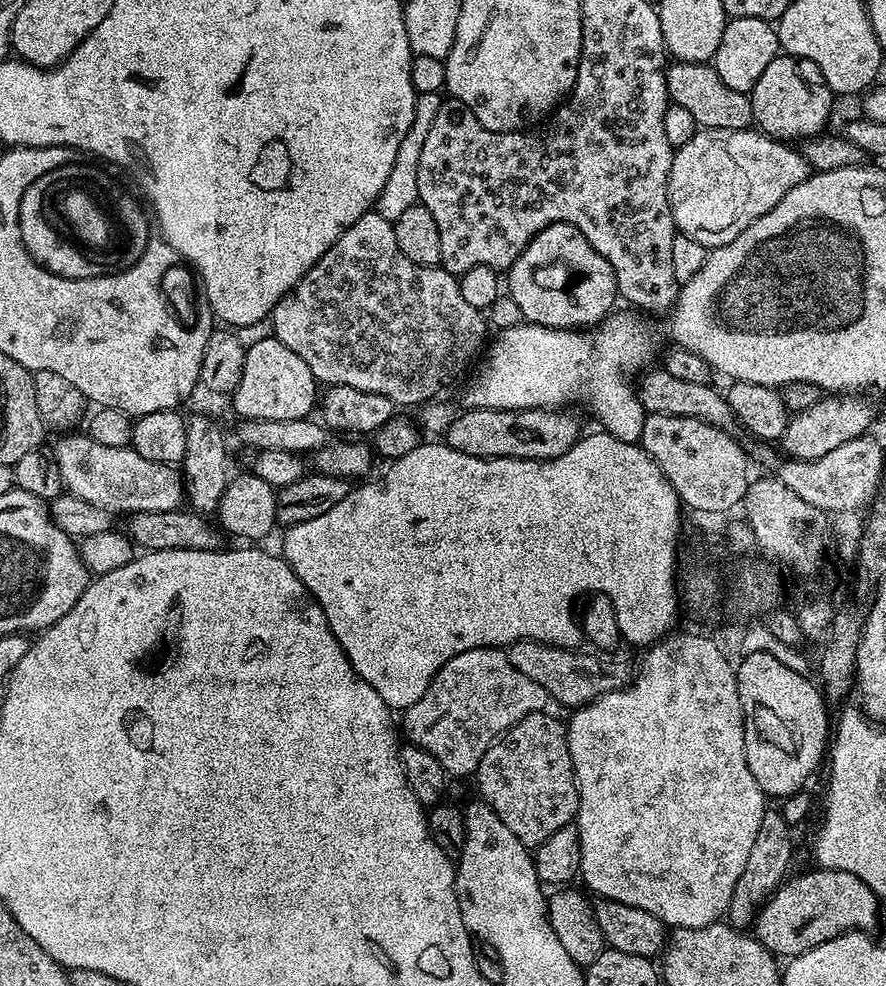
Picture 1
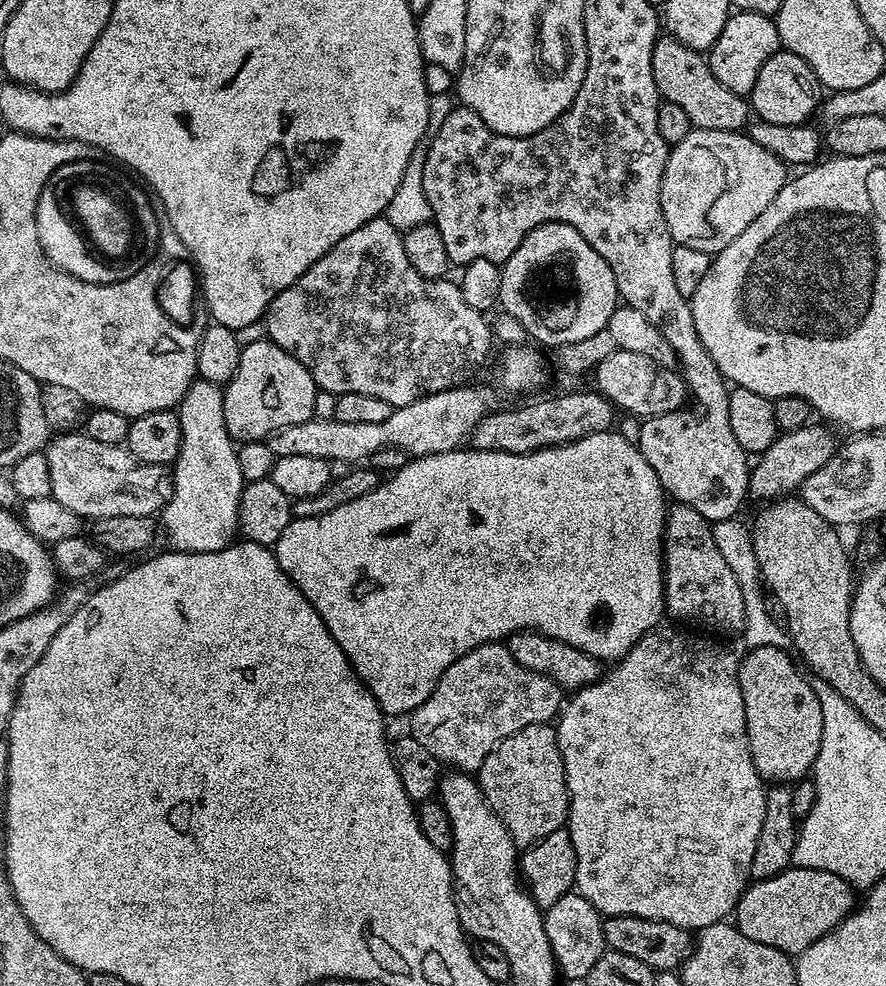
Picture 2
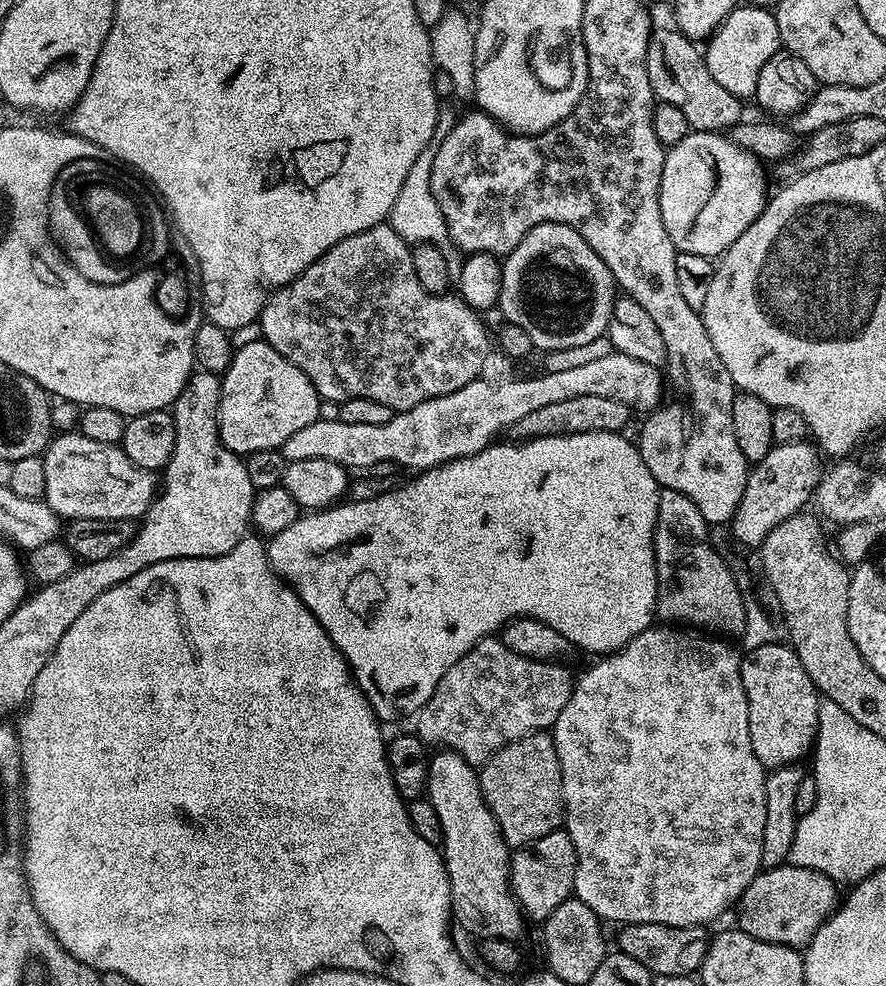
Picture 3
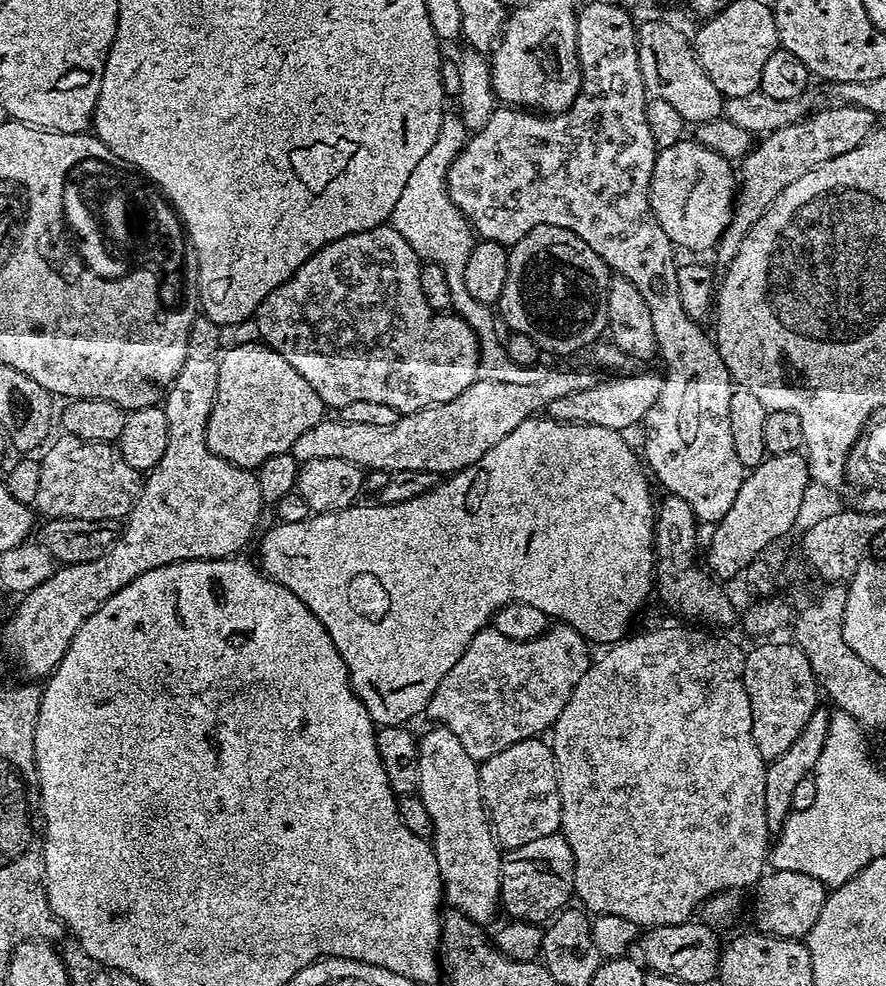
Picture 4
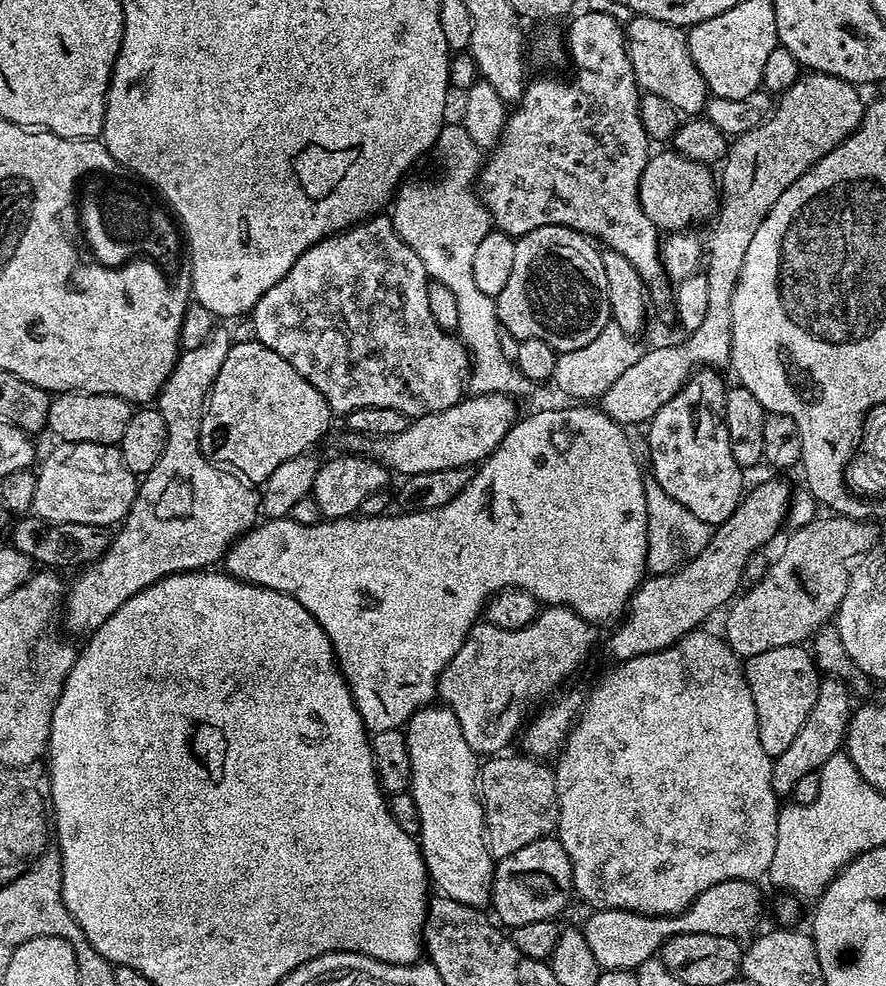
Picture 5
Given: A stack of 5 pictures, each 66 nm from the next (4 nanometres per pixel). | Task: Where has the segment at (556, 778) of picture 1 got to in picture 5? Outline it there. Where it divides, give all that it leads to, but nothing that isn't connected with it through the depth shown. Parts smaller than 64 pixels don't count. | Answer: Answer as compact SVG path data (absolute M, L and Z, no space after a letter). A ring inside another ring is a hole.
M497 754L480 765L480 805L484 811L484 830L488 848L497 861L530 846L530 842L551 837L560 817L556 773L543 759L527 754Z

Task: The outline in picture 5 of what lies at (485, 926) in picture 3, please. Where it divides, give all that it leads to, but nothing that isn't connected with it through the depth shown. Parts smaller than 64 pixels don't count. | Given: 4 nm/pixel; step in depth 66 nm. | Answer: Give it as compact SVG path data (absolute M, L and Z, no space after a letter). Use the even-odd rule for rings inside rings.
M425 706L419 708L406 725L410 766L412 777L410 791L414 806L418 806L420 835L418 843L424 856L424 865L428 868L428 879L437 884L445 896L454 898L463 904L483 909L492 899L492 873L494 857L488 848L488 837L484 830L484 811L480 805L480 765L478 754L470 750L458 720L449 708L443 706Z

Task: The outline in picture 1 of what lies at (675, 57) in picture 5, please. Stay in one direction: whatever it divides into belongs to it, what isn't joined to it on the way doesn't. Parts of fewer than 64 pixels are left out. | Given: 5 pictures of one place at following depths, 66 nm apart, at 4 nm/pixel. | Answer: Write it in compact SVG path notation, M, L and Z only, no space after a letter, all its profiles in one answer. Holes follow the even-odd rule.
M677 60L667 65L664 77L669 101L689 111L700 128L742 130L753 127L752 101L749 93L730 90L730 86L726 86L722 78L718 78L711 63L695 64Z

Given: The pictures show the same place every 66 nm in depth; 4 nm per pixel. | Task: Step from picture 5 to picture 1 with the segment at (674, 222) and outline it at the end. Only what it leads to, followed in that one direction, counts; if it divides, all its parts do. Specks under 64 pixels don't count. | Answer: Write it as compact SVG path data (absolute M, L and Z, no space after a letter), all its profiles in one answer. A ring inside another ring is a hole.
M700 128L686 142L686 146L675 149L670 178L668 179L668 201L672 207L672 217L676 231L694 242L702 242L706 249L717 248L726 242L734 242L746 226L750 226L762 214L774 210L794 186L798 186L810 175L806 158L791 143L773 140L759 130L743 128L742 130L718 130L717 128Z

